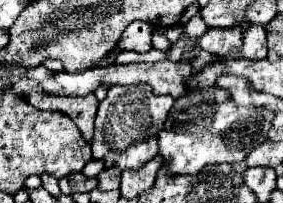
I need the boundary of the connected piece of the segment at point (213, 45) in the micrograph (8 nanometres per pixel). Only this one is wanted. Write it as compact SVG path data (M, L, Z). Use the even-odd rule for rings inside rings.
M210 28L200 38L200 48L214 54L216 58L240 58L242 30L216 30Z

